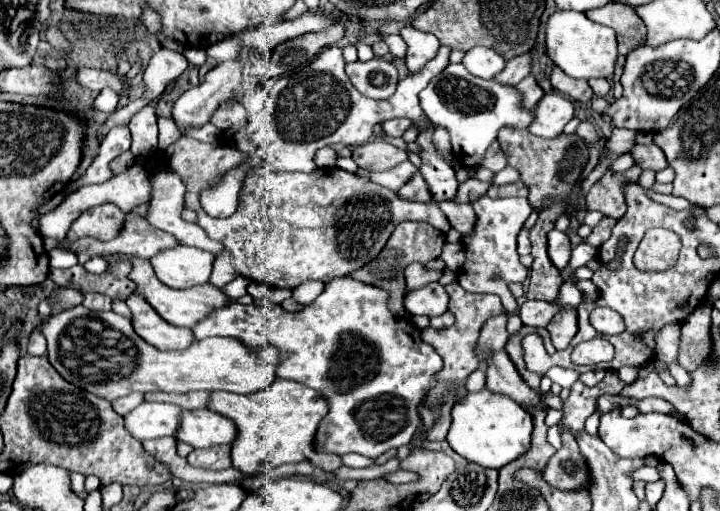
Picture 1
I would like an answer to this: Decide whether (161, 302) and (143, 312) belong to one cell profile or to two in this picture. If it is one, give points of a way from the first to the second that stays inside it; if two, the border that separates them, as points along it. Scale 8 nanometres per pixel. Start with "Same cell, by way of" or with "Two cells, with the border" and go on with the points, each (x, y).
Two cells, with the border (135, 292), (145, 299), (167, 323), (191, 329)

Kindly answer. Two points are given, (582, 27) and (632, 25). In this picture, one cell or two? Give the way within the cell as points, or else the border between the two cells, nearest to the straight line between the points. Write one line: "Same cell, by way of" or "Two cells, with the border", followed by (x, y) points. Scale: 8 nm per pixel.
Two cells, with the border (585, 12), (585, 15), (591, 21), (606, 25), (616, 31), (619, 55)

